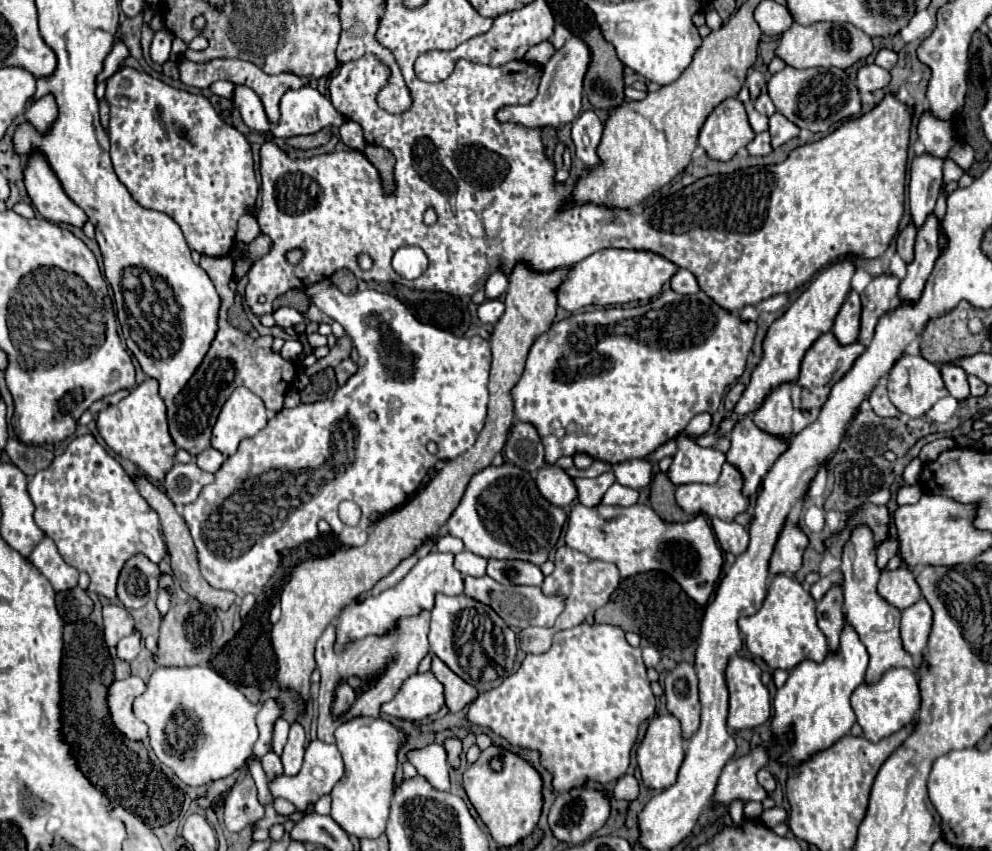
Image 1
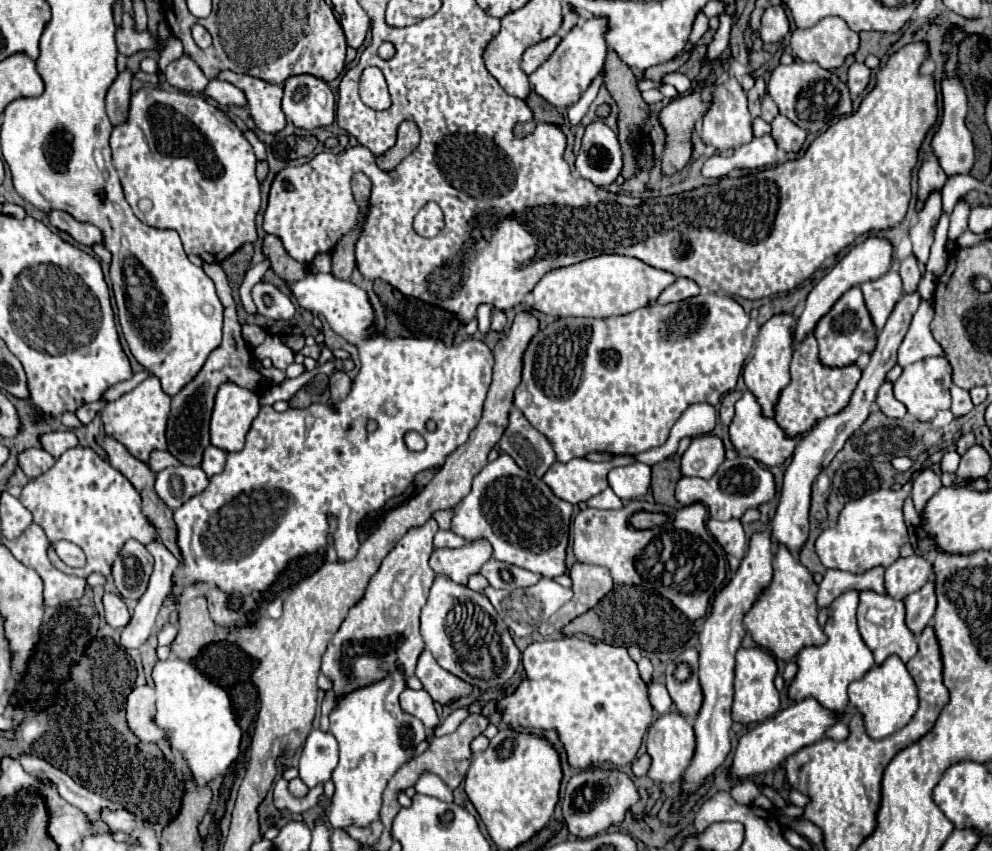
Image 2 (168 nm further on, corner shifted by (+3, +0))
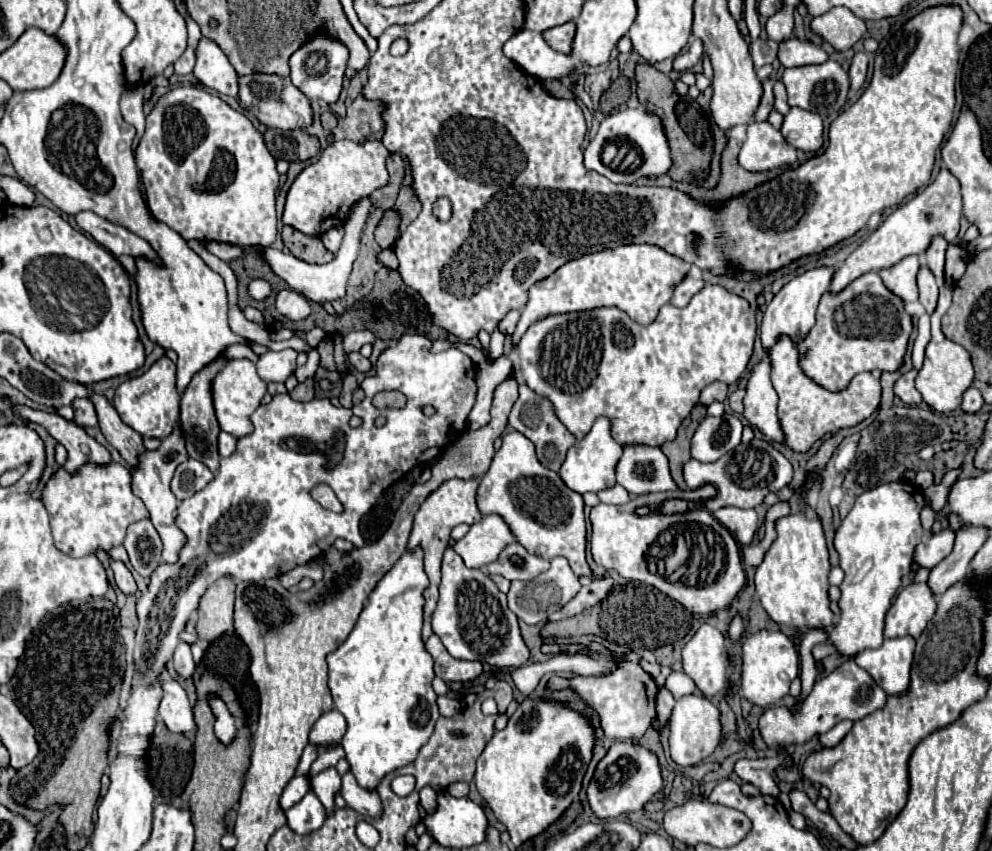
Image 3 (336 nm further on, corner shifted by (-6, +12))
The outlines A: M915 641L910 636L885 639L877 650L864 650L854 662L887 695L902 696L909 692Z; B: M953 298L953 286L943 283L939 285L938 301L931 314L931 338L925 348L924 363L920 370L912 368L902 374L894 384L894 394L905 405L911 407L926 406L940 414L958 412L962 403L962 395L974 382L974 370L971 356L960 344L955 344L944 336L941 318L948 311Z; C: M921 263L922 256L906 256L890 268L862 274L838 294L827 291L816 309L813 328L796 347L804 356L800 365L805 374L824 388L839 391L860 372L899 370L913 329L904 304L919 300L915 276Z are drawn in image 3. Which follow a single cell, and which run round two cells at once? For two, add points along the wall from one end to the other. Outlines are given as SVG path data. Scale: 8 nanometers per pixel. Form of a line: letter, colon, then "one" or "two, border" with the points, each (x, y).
A: one
B: two, border (917, 370), (914, 378), (914, 387), (921, 396), (923, 403)
C: two, border (879, 272), (878, 275), (881, 281), (904, 303)

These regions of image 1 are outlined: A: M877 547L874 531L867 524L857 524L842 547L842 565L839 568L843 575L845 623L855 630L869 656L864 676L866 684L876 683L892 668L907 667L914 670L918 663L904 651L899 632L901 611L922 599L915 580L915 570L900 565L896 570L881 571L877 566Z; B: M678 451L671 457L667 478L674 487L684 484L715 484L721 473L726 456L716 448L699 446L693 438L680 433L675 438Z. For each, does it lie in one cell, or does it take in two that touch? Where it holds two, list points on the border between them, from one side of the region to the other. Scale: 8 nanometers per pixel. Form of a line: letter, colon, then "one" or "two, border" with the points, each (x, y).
A: two, border (881, 571), (876, 584), (876, 590), (883, 599), (900, 611)
B: one

